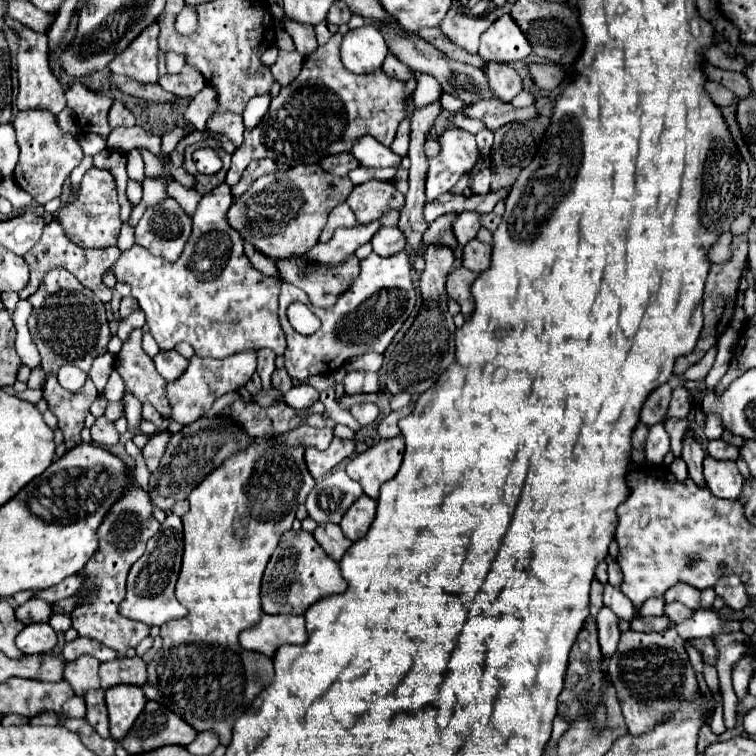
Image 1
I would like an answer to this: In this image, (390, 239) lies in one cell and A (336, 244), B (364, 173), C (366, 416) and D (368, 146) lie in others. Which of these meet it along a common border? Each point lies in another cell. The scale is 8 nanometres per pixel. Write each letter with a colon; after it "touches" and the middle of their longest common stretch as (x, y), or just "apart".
A: touches (381, 227)
B: apart
C: apart
D: apart

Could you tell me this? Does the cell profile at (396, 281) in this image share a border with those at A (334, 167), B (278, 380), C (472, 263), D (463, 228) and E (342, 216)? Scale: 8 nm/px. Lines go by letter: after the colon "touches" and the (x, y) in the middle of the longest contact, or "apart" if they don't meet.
A: apart
B: touches (288, 373)
C: apart
D: apart
E: apart

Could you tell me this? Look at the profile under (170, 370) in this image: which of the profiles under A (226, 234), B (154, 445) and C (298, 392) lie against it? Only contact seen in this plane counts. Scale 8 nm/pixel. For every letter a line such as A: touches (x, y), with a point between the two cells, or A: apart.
A: touches (167, 349)
B: apart
C: apart

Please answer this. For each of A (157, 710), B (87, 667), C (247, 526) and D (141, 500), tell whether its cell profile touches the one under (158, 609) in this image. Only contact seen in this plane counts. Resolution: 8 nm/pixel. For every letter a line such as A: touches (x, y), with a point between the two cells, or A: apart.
A: apart
B: apart
C: touches (177, 578)
D: touches (125, 584)

